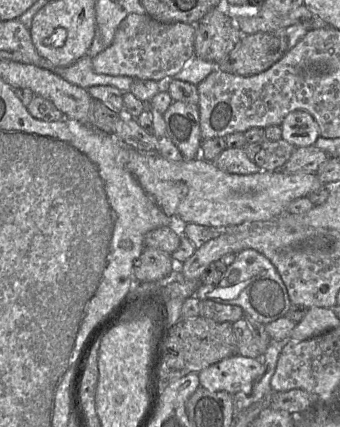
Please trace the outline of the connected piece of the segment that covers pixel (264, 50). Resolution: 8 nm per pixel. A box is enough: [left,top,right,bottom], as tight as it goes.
[218,33,286,76]

